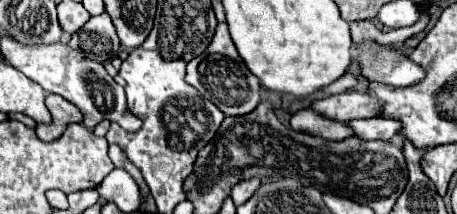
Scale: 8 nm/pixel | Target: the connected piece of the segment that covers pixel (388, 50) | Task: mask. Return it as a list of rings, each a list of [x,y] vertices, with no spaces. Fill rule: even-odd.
[[[361,43],[355,51],[355,59],[361,63],[361,75],[371,81],[407,87],[423,79],[423,69],[411,63],[407,55],[395,51],[395,47]]]

